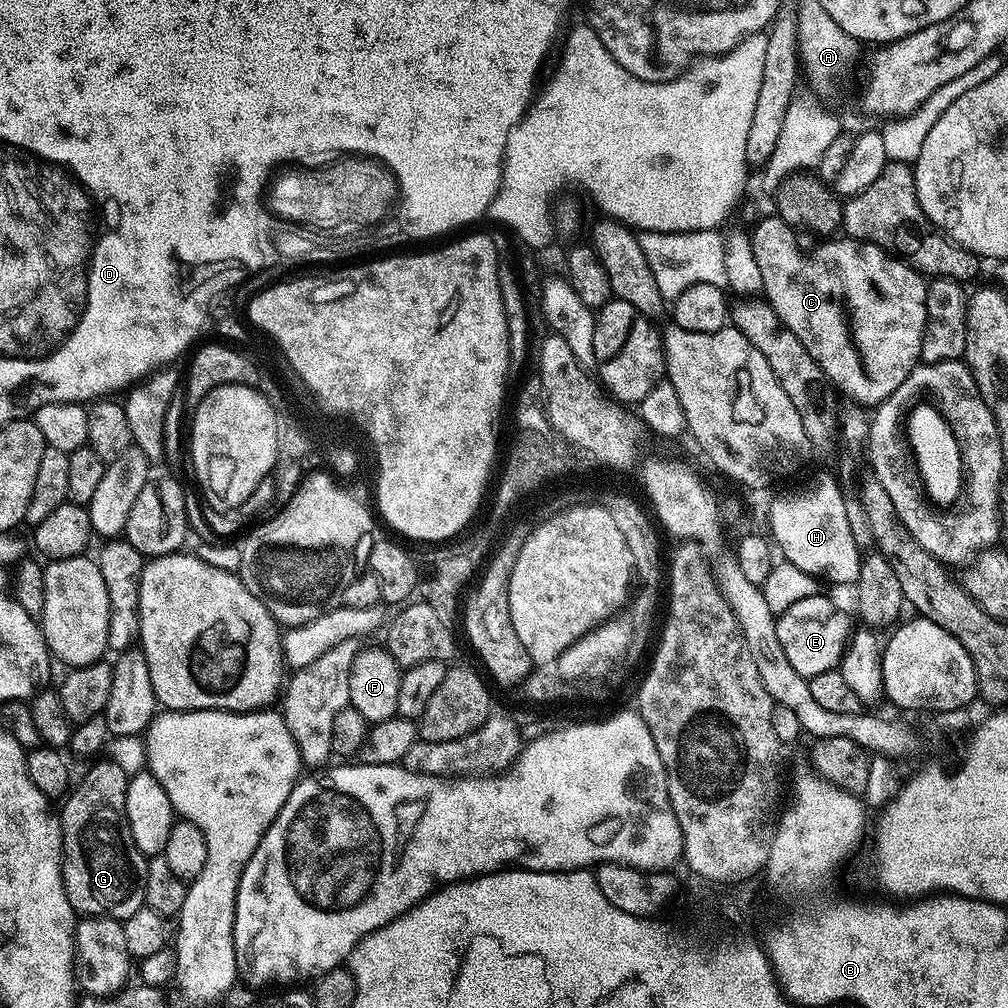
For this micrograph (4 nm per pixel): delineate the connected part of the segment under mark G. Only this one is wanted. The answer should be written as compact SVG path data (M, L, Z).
M111 758L103 759L95 761L97 764L81 778L80 785L78 780L63 801L64 809L59 809L58 812L64 839L64 889L66 898L70 898L70 906L77 914L85 917L111 916L112 919L123 922L139 908L145 907L148 860L138 850L138 846L134 846L126 818L126 790L130 777Z

